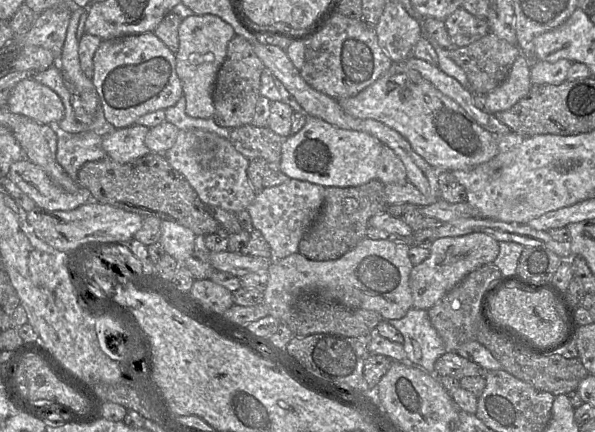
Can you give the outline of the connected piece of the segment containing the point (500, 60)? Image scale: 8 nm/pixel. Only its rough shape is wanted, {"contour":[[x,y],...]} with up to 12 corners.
{"contour":[[491,32],[449,49],[468,88],[486,95],[507,78],[517,44]]}

